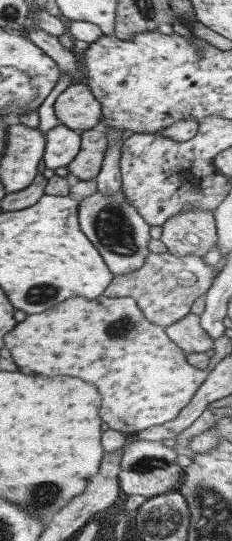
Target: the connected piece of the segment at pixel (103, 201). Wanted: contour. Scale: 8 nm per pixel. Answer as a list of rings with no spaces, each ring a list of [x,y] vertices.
[[[119,188],[113,194],[101,194],[97,191],[78,203],[79,225],[83,233],[97,247],[111,272],[117,275],[128,275],[139,269],[149,255],[147,244],[150,239],[151,226],[140,217],[139,211],[132,207],[131,201]]]

